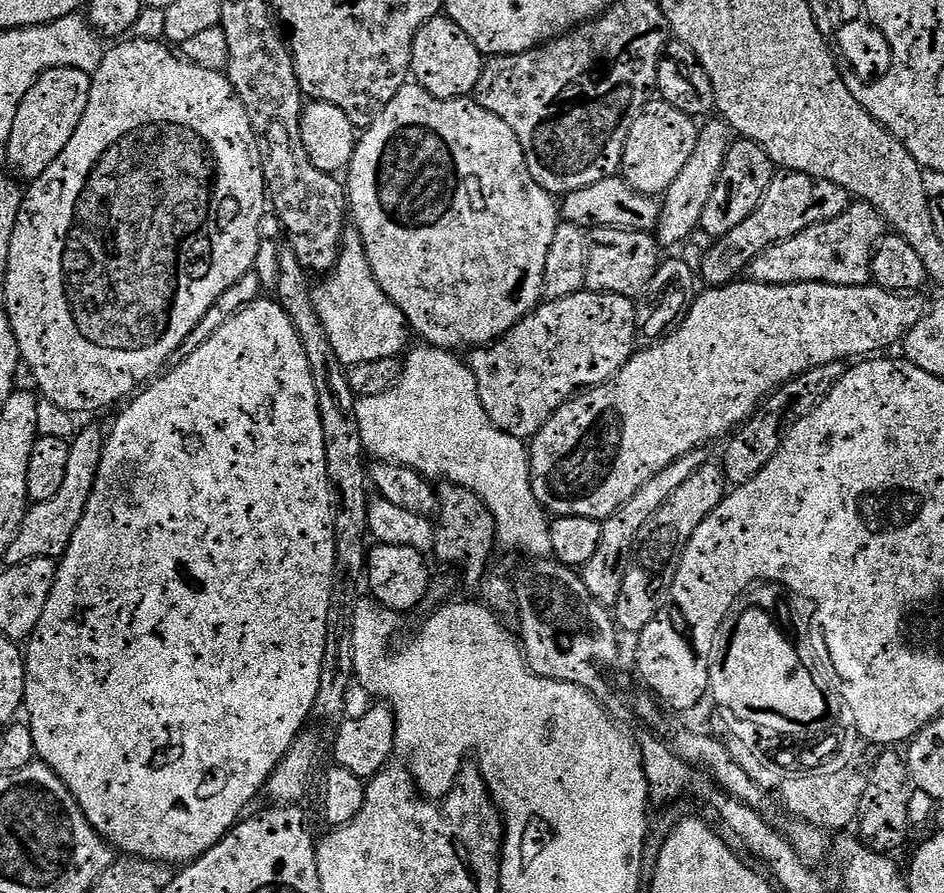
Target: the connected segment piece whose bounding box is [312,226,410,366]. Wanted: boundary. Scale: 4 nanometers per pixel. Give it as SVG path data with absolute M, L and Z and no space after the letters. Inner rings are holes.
M345 227L338 262L321 280L324 281L312 289L312 301L318 310L318 318L322 318L322 326L326 326L334 354L338 354L344 365L397 358L409 347L408 320L402 310L390 302L386 290L378 286L370 258L366 258L366 246L356 227Z

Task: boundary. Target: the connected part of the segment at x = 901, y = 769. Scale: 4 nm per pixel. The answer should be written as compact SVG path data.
M885 750L879 766L872 768L869 780L874 783L872 788L869 788L867 799L861 802L858 819L861 836L859 839L872 851L881 854L895 853L895 848L903 846L910 831L907 815L914 785L909 779L905 757L896 752L899 751Z

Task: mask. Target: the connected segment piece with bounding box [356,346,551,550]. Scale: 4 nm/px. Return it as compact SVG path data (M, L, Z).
M431 346L420 347L424 348L414 349L415 347L413 347L411 351L403 357L402 363L404 369L400 375L400 381L398 381L390 391L386 394L378 394L377 396L361 396L357 399L356 413L358 414L358 430L362 434L365 453L368 453L373 461L386 464L401 464L407 468L412 468L416 472L420 472L433 482L457 484L458 487L464 487L466 490L472 491L489 508L490 514L492 514L496 520L497 541L499 541L501 545L505 544L509 550L516 550L519 544L528 544L528 550L530 548L548 548L548 537L551 536L550 516L546 509L538 502L538 498L532 489L532 468L528 464L530 452L526 447L525 441L514 438L502 430L498 430L496 421L489 418L486 414L486 410L482 406L480 395L478 394L478 382L474 378L472 369L468 367L463 359L459 360L459 358L456 357L459 355L457 355L455 351L447 348L433 348Z

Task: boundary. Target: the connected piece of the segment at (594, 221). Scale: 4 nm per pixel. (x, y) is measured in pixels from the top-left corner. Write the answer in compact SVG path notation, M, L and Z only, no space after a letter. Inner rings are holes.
M617 174L606 178L602 182L594 182L594 186L582 186L582 190L574 190L563 197L562 216L567 223L576 224L585 230L593 226L598 228L625 228L627 232L650 232L655 233L660 225L660 206L661 201L654 196L642 194L626 183L623 175Z

